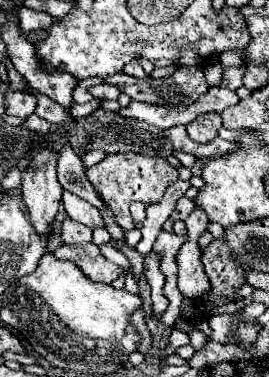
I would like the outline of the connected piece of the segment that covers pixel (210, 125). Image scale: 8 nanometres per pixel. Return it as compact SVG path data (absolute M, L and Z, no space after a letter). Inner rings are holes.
M200 114L196 120L192 120L186 128L192 140L196 142L210 142L216 138L218 128L222 126L220 114Z

